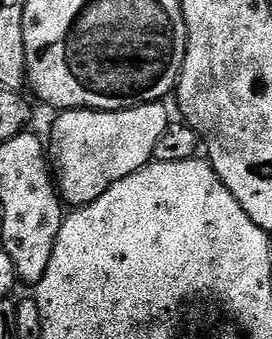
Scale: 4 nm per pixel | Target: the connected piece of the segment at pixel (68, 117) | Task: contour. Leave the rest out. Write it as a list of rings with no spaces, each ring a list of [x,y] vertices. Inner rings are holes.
[[[158,102],[125,111],[60,111],[52,123],[52,143],[50,139],[46,154],[61,200],[72,209],[88,207],[118,181],[153,162],[154,147],[170,122],[164,106]]]

